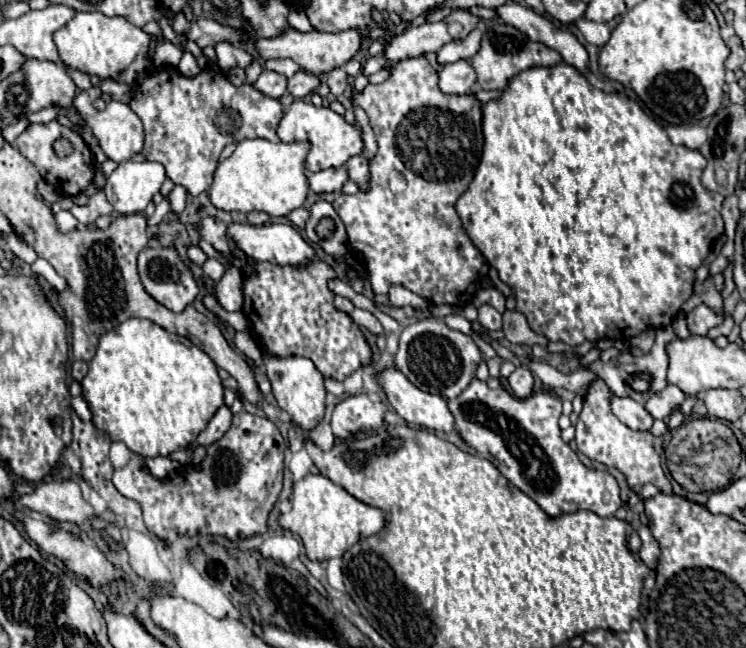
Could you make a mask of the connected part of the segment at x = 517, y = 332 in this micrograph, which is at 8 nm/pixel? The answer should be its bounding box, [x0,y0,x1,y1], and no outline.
[504,311,546,347]

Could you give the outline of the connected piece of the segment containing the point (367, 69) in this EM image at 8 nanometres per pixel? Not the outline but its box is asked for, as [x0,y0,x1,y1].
[363,55,385,76]

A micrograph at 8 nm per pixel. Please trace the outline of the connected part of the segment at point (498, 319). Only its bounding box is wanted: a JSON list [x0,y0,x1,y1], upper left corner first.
[478,305,502,331]

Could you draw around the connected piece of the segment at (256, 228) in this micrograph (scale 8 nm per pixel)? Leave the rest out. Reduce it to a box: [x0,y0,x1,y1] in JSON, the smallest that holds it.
[228,223,316,267]

